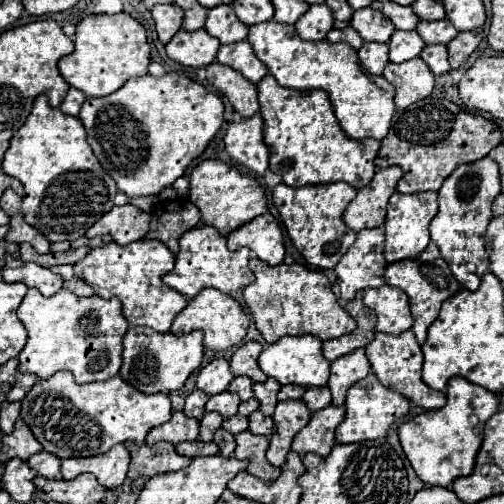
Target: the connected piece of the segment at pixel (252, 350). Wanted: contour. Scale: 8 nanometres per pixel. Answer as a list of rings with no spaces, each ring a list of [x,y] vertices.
[[[247,341],[245,345],[241,345],[231,357],[233,375],[247,375],[253,381],[265,381],[267,375],[257,365],[257,357],[261,351],[263,347],[257,341]]]

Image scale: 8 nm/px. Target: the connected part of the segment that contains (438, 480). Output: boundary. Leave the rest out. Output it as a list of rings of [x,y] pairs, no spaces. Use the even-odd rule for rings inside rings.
[[[453,377],[447,383],[447,405],[435,411],[423,411],[413,419],[399,425],[401,447],[415,469],[417,477],[427,485],[449,487],[453,479],[471,475],[477,449],[483,441],[485,421],[497,411],[497,395],[489,389],[469,383],[467,379]]]

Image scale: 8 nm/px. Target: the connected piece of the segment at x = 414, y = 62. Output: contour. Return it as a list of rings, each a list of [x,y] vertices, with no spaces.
[[[421,57],[409,59],[405,63],[389,63],[383,77],[395,87],[395,107],[405,109],[411,103],[429,97],[433,91],[433,73]]]

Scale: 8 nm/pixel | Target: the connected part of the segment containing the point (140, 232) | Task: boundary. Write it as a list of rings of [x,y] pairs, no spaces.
[[[121,205],[113,207],[109,213],[105,213],[89,231],[85,237],[97,237],[97,235],[111,235],[115,243],[127,245],[137,239],[143,239],[149,231],[149,213],[137,209],[135,205]]]

